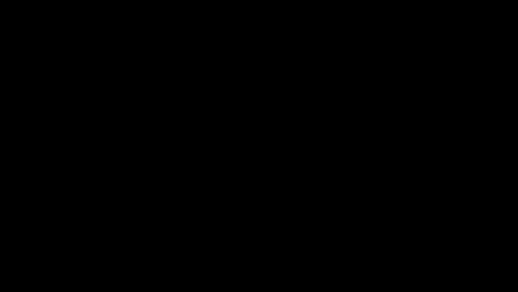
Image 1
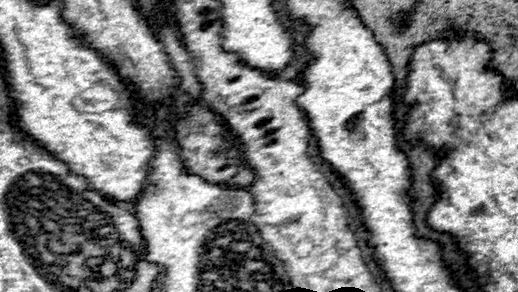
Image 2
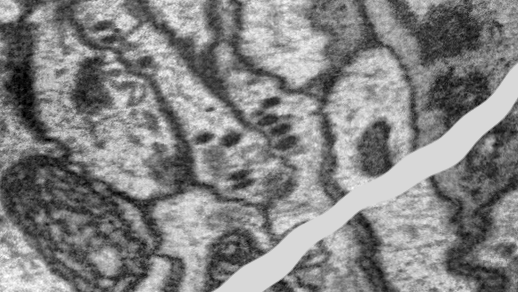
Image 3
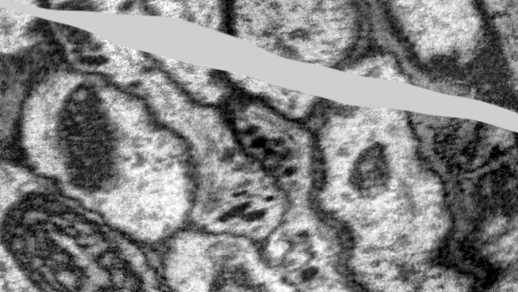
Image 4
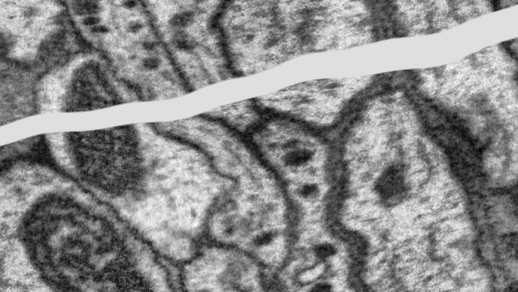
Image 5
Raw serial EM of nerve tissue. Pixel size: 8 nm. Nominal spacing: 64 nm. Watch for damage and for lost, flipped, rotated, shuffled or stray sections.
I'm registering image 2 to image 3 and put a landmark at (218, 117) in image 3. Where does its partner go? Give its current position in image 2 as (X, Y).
(199, 117)

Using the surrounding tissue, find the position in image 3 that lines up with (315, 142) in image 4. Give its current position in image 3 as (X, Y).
(324, 119)

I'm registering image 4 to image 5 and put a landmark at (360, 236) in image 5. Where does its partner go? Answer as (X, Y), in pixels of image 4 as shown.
(343, 226)

